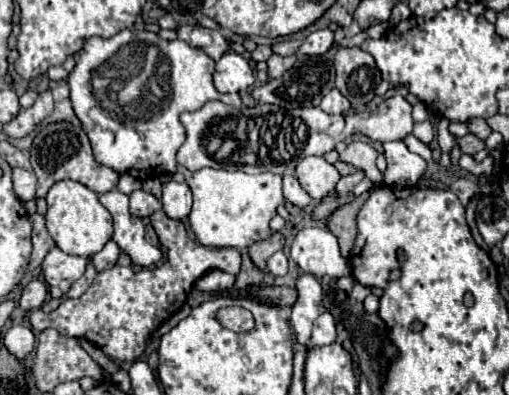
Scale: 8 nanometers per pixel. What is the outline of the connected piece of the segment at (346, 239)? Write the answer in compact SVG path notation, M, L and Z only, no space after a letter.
M367 192L361 194L359 198L355 198L353 204L341 206L327 222L329 230L339 238L339 248L341 248L343 256L349 256L349 252L353 248L353 242L355 242L355 236L357 236L355 216L357 216L357 212L359 212L359 208L363 206L365 200L367 200Z

